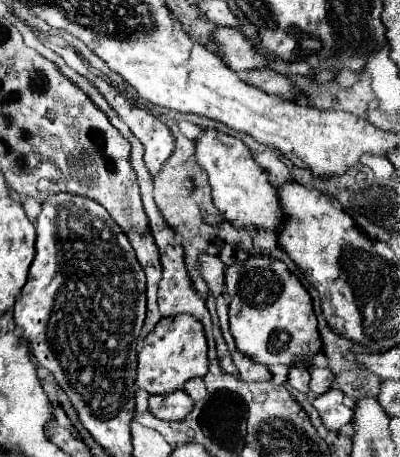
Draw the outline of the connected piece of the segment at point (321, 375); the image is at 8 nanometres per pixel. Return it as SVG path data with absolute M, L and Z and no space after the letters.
M310 367L310 373L312 373L312 381L310 381L310 391L314 393L314 395L322 395L324 391L328 391L330 387L332 387L332 381L334 381L334 373L328 369L328 367L324 367L324 369L320 369L320 367Z

